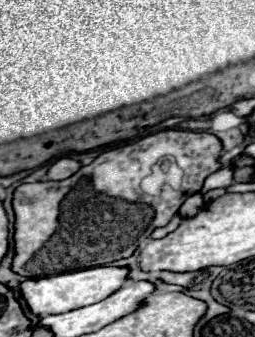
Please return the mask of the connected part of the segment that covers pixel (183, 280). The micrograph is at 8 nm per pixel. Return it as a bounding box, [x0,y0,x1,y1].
[159,271,199,287]

